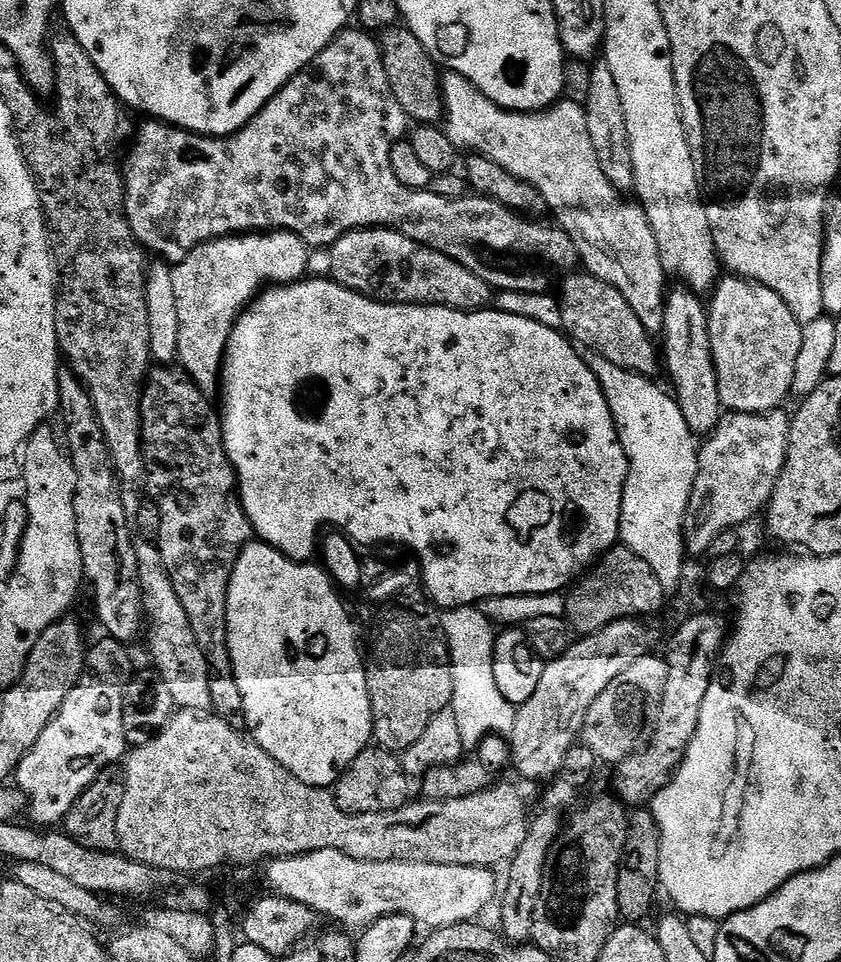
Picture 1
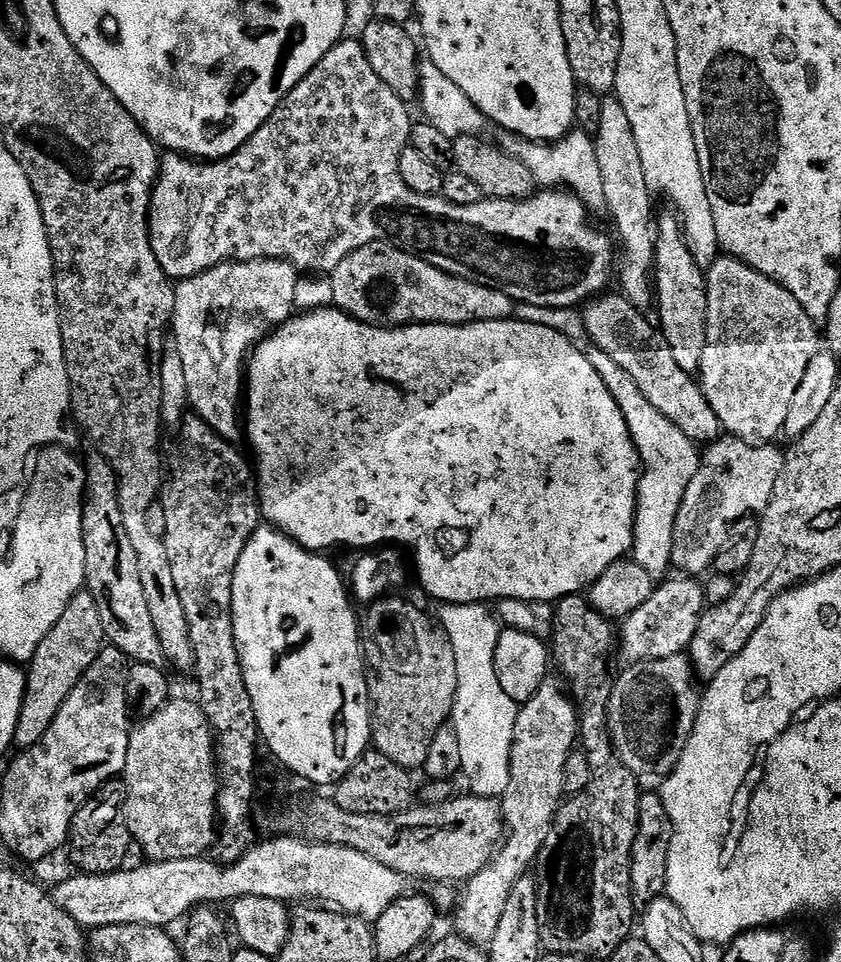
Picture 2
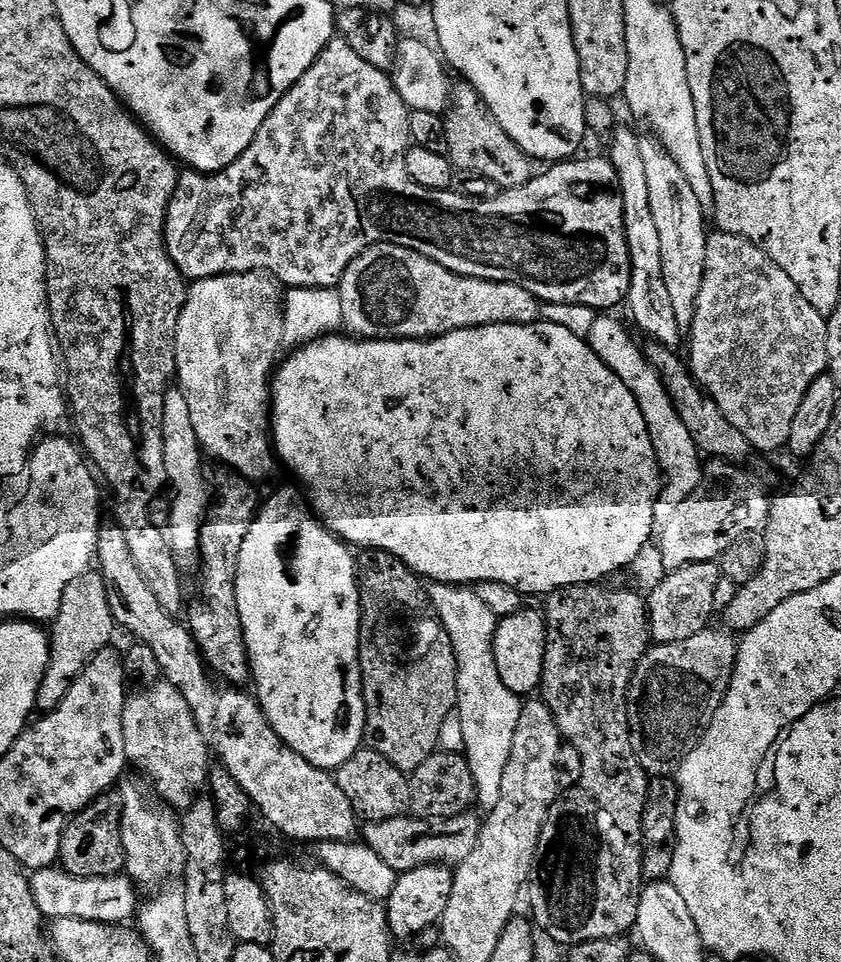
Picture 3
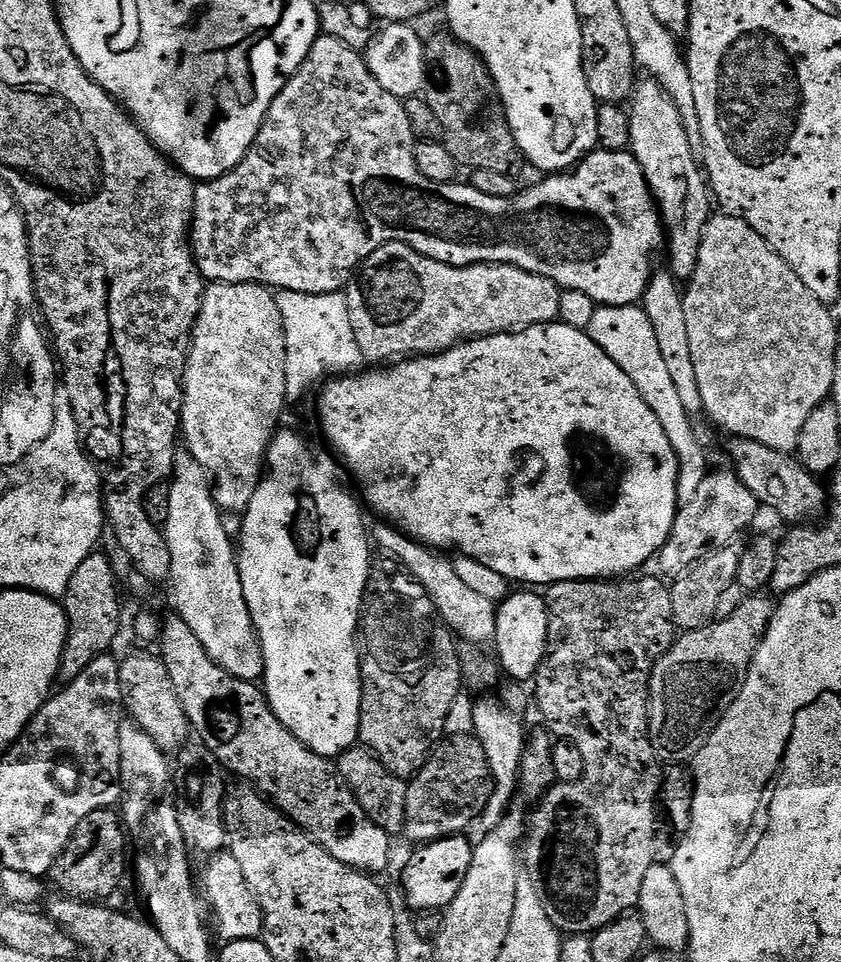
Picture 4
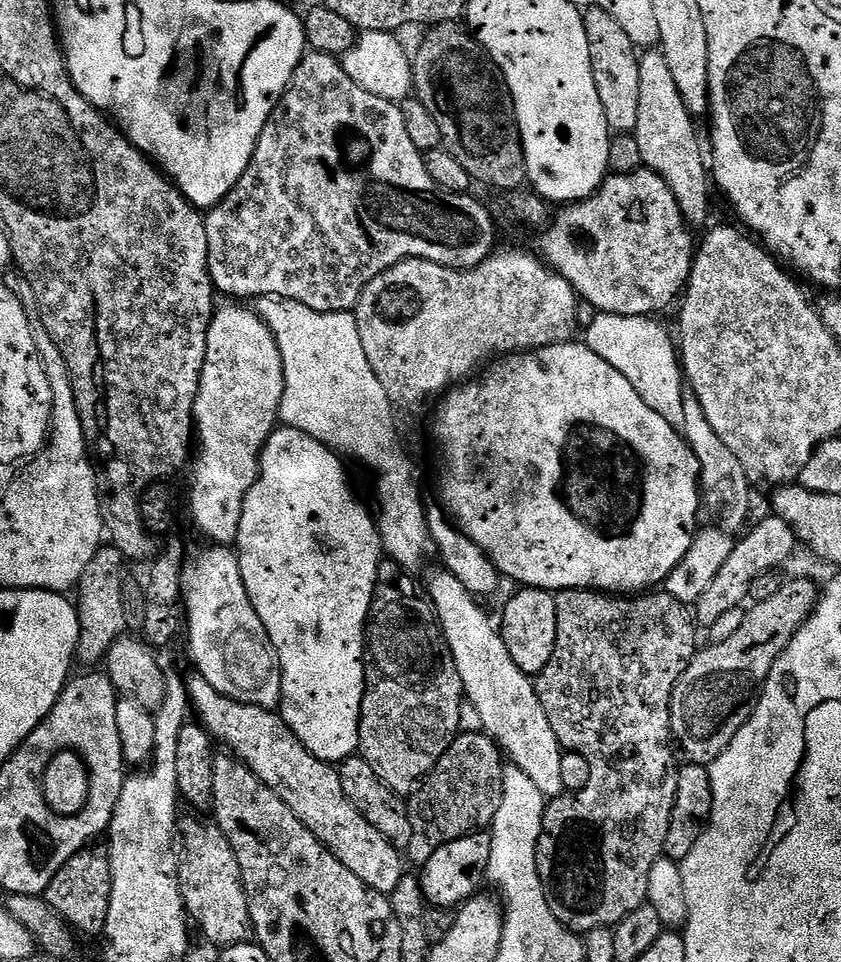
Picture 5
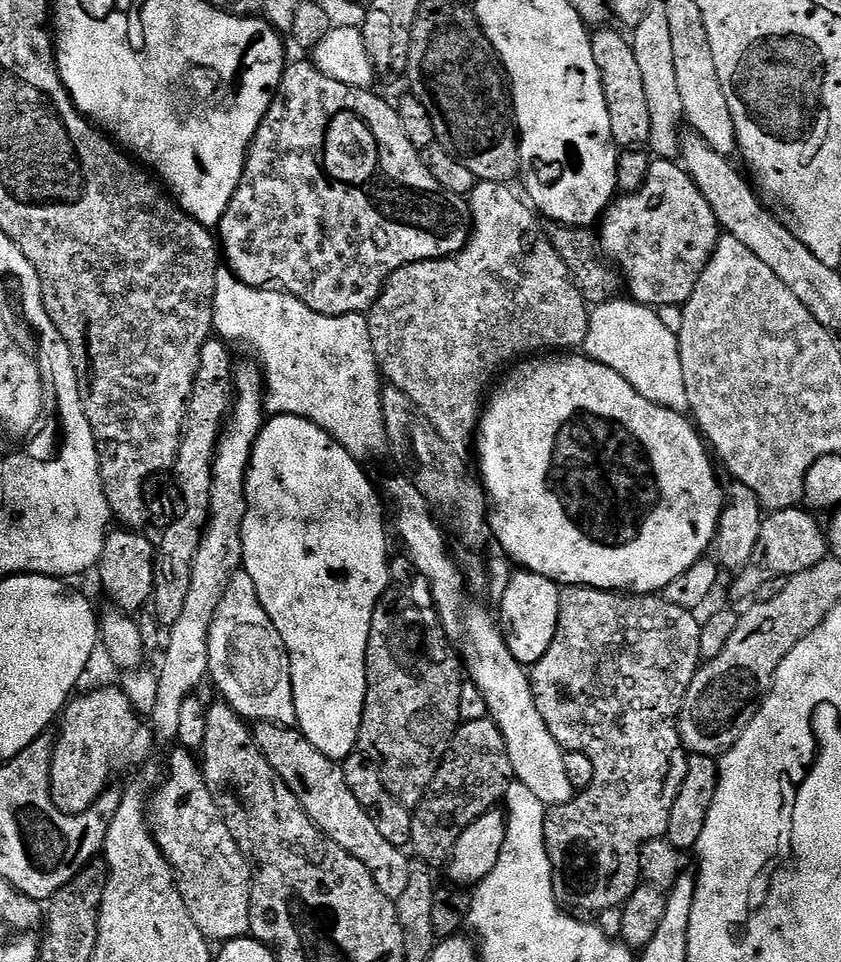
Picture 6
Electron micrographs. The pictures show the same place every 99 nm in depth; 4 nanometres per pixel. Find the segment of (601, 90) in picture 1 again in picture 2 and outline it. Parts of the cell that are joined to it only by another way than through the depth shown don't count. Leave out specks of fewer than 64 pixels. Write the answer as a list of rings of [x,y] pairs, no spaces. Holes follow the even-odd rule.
[[[614,94],[605,95],[601,102],[601,112],[594,129],[596,153],[598,154],[598,170],[602,174],[602,194],[604,195],[604,208],[612,215],[612,224],[620,235],[621,244],[618,248],[624,251],[624,257],[618,260],[618,280],[620,276],[619,291],[626,299],[638,309],[647,313],[654,304],[654,276],[656,267],[656,243],[658,230],[656,229],[657,213],[652,213],[652,200],[654,193],[646,186],[646,174],[642,174],[642,154],[638,154],[638,142],[634,142],[634,126],[630,126],[630,117],[626,115],[626,106]]]

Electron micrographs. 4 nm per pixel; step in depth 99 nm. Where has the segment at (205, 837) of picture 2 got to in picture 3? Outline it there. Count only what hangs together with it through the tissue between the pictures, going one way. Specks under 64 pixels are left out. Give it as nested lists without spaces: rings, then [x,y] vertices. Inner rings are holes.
[[[157,682],[140,691],[144,692],[137,696],[129,695],[124,702],[122,734],[127,763],[131,767],[133,764],[152,783],[151,791],[169,809],[189,808],[197,799],[199,792],[196,791],[209,783],[209,750],[192,720],[192,711],[190,706],[186,706],[186,698],[182,698],[173,684]]]

